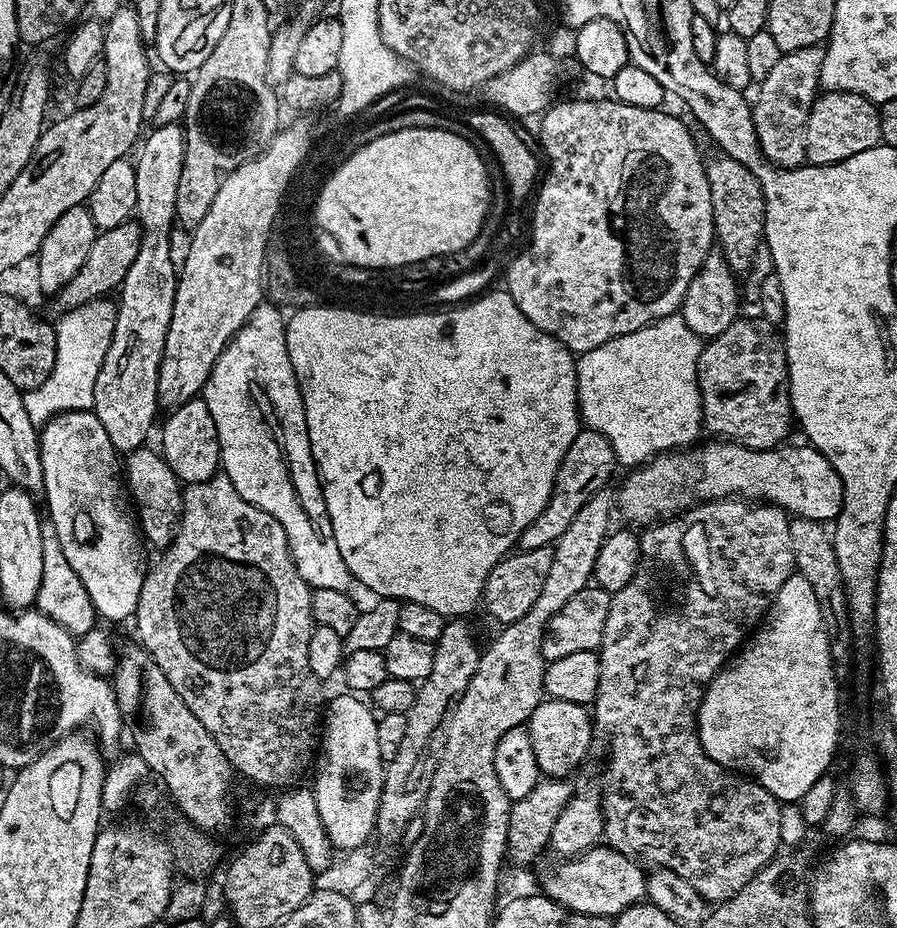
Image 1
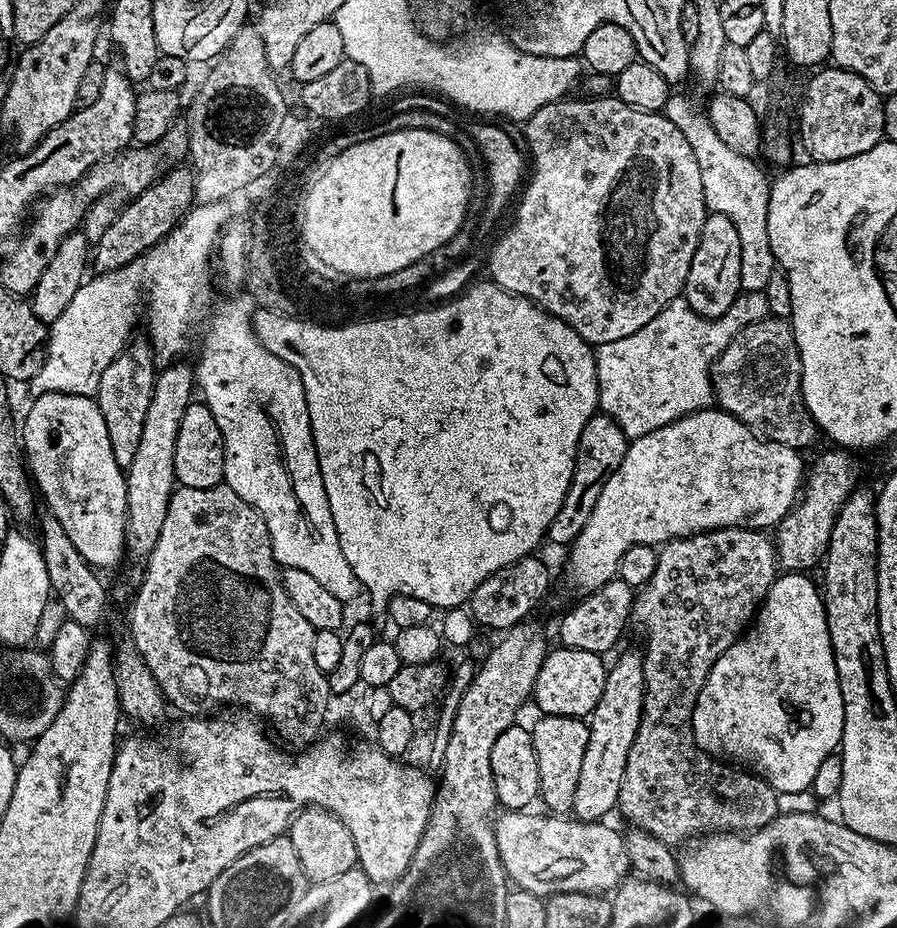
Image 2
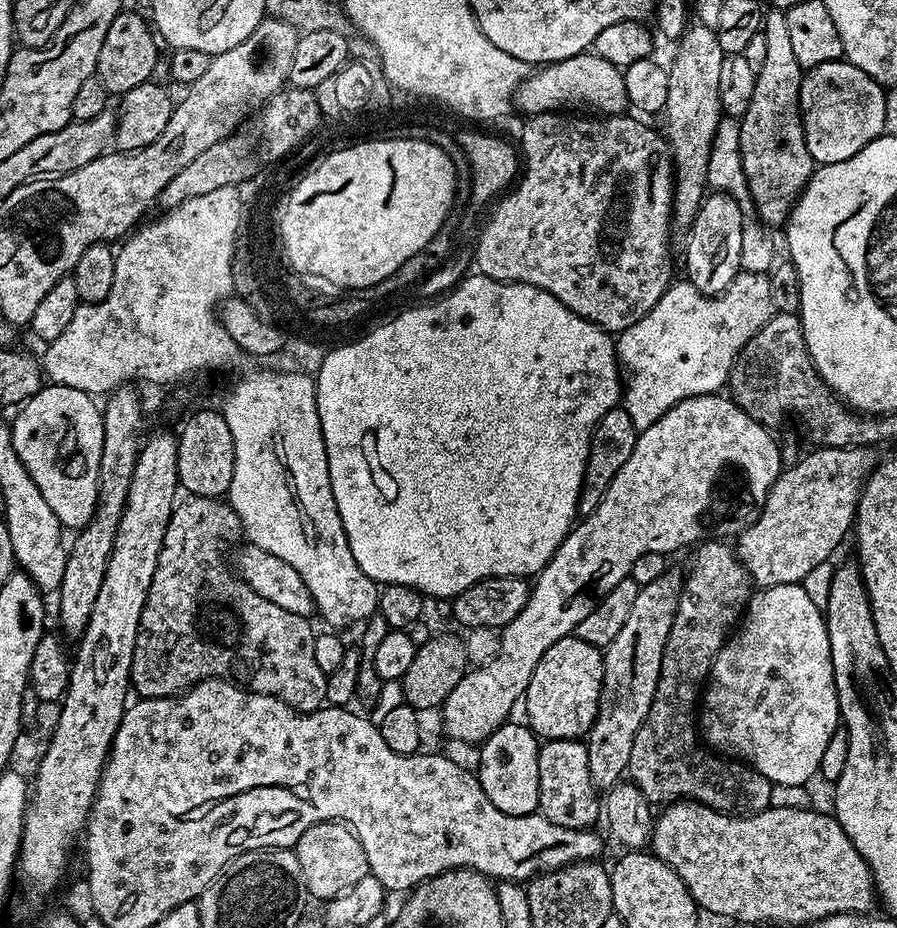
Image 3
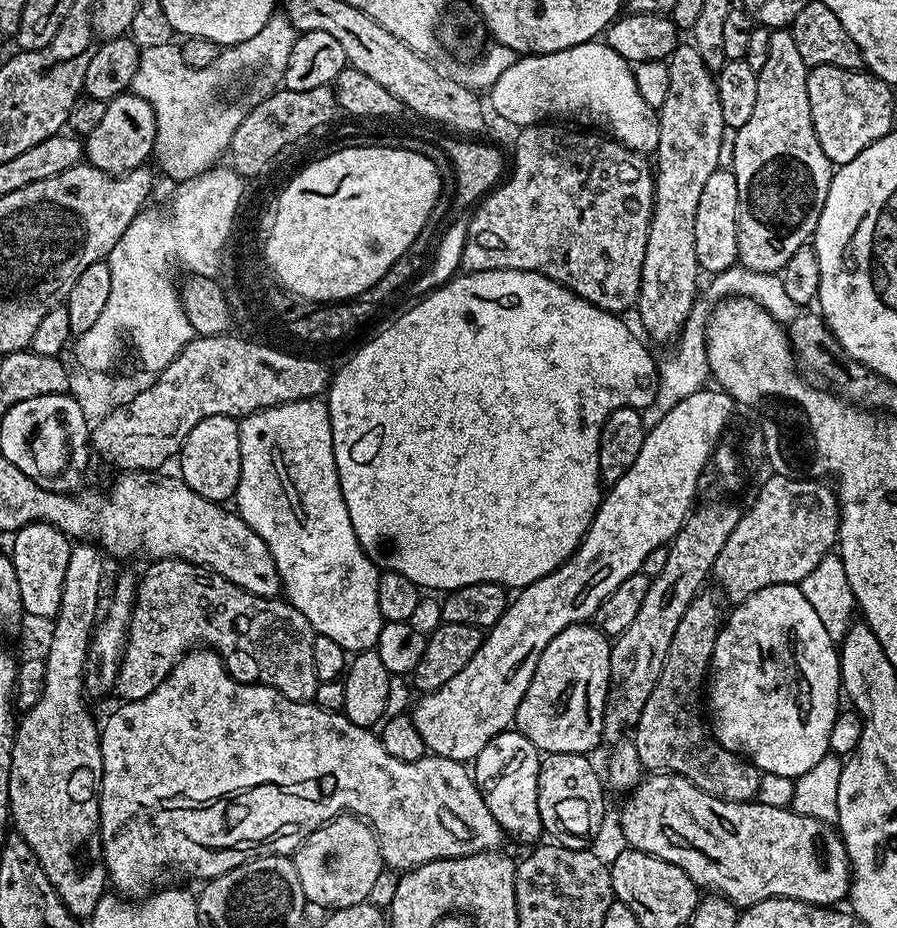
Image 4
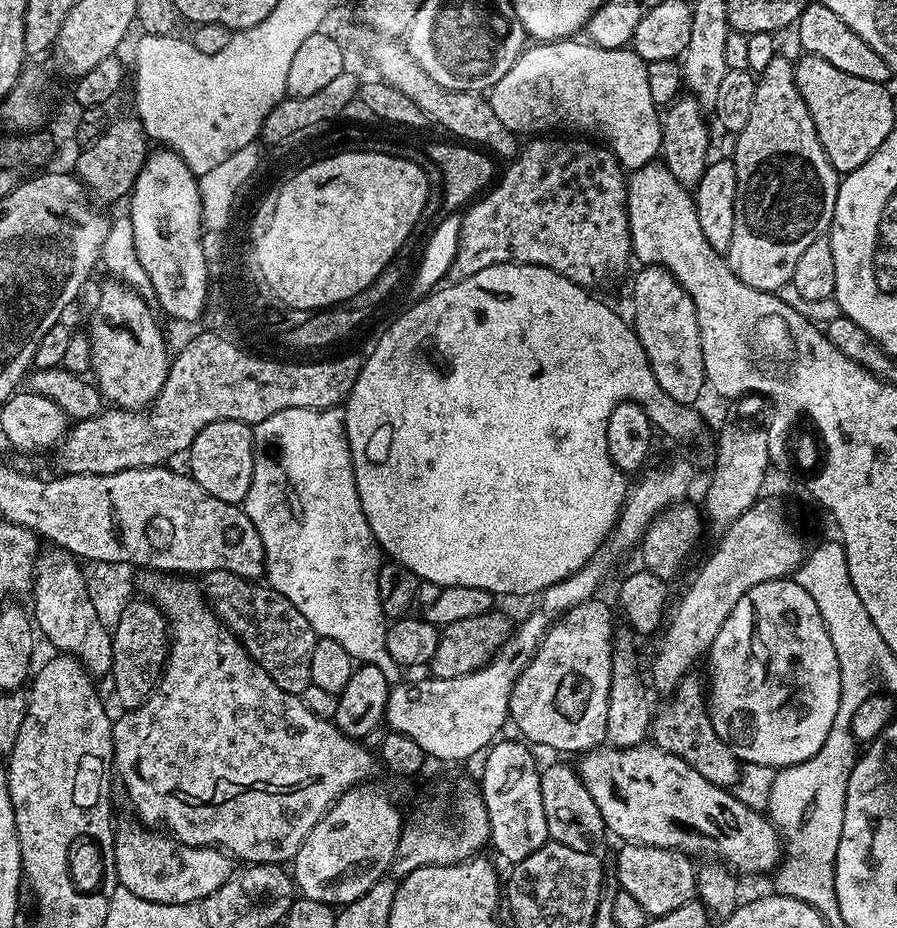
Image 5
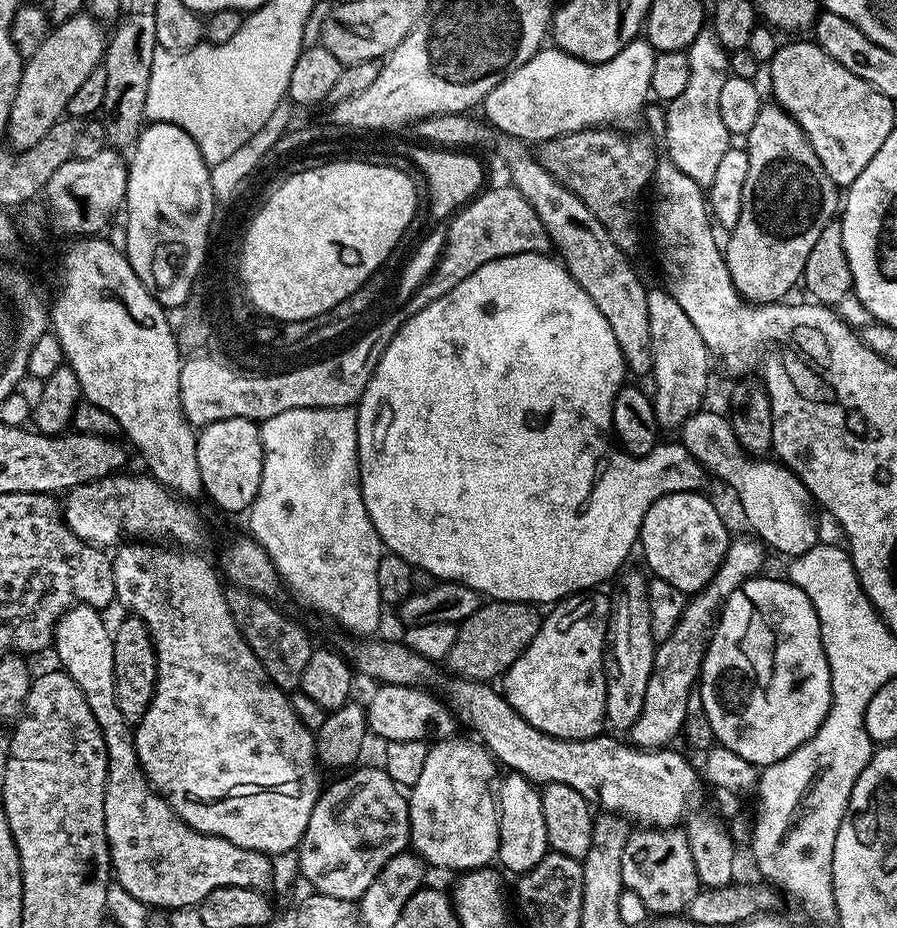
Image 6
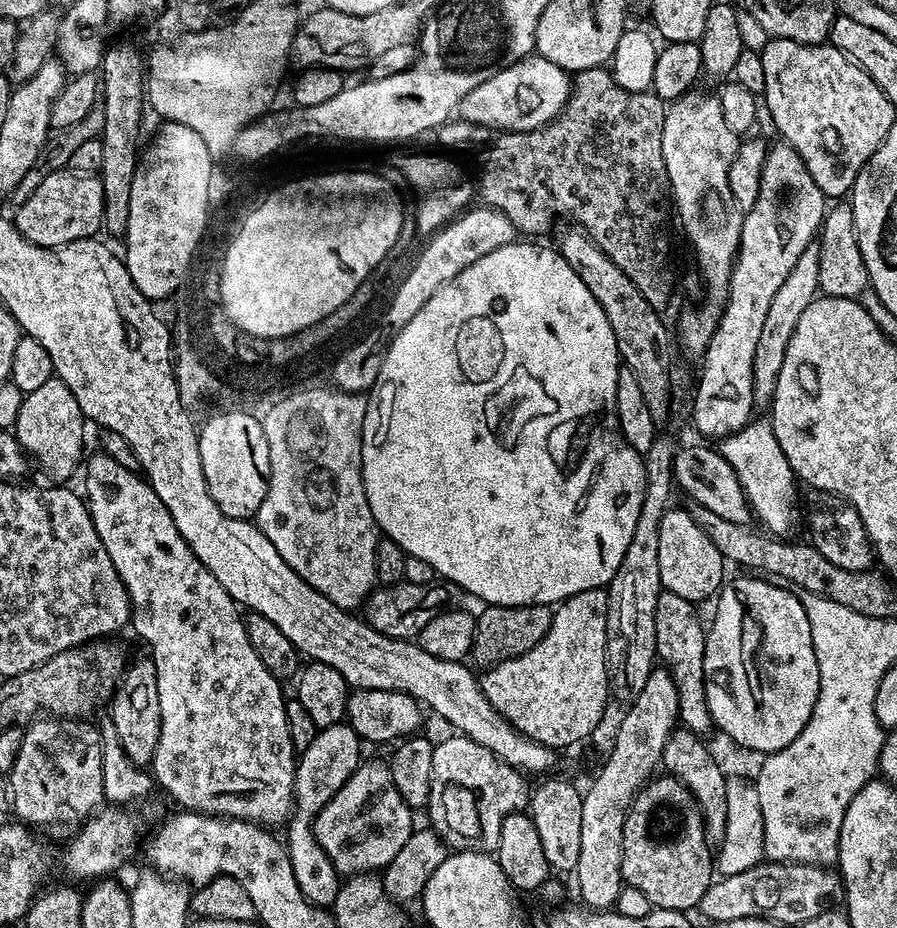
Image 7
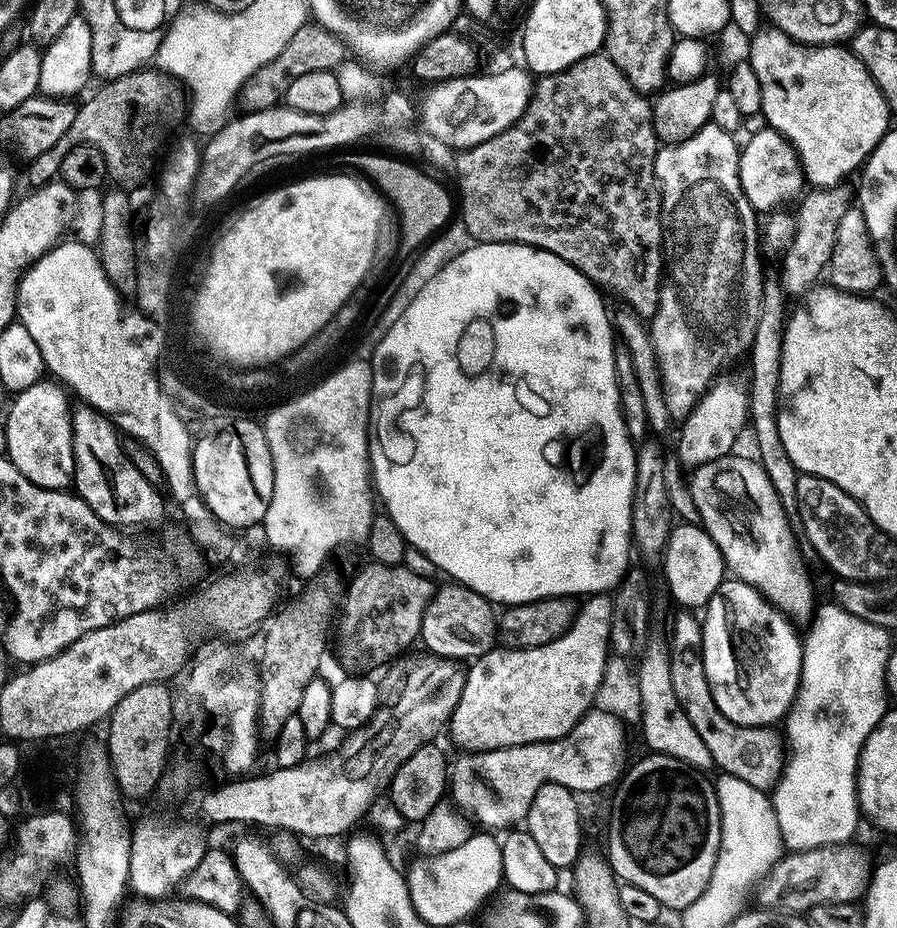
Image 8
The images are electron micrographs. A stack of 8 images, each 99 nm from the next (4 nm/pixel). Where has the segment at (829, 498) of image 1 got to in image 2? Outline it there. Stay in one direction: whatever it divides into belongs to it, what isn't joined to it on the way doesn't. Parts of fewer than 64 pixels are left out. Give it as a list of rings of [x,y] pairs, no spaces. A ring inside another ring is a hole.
[[[719,406],[703,408],[697,412],[692,412],[680,420],[670,422],[658,430],[654,430],[645,436],[635,437],[629,443],[626,450],[626,458],[622,458],[622,466],[610,474],[606,487],[602,490],[602,495],[598,497],[598,502],[594,505],[594,514],[590,514],[590,522],[582,526],[582,534],[578,534],[576,541],[570,545],[572,552],[568,556],[568,569],[564,572],[564,588],[572,595],[572,598],[583,598],[594,590],[598,590],[606,582],[617,579],[622,562],[622,554],[630,550],[630,546],[639,544],[650,544],[653,546],[663,546],[672,540],[678,540],[686,536],[694,536],[697,532],[713,532],[715,528],[754,528],[757,530],[772,530],[780,521],[786,518],[786,514],[796,505],[798,497],[802,492],[802,485],[806,479],[806,460],[804,460],[797,449],[779,444],[773,440],[765,440],[763,436],[757,436],[751,428],[747,428],[738,418],[724,411]]]

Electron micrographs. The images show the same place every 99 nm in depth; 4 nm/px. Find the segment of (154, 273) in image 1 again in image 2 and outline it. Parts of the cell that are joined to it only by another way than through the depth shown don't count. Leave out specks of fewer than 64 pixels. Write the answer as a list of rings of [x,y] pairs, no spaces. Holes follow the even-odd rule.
[[[133,339],[125,344],[124,349],[110,362],[106,374],[102,374],[100,390],[94,399],[102,410],[102,418],[106,418],[106,434],[110,434],[110,450],[114,450],[114,458],[118,466],[128,469],[134,462],[134,454],[138,454],[138,445],[142,442],[142,426],[146,426],[146,410],[150,406],[150,398],[156,381],[157,365],[152,365],[154,353],[147,339]]]

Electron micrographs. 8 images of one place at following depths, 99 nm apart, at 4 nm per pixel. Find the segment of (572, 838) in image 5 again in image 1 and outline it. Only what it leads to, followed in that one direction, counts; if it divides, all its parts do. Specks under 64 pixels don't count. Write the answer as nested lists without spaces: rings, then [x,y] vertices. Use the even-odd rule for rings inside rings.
[[[545,698],[530,714],[527,725],[530,742],[534,742],[534,758],[538,758],[541,777],[568,778],[583,762],[592,748],[594,720],[583,704]]]

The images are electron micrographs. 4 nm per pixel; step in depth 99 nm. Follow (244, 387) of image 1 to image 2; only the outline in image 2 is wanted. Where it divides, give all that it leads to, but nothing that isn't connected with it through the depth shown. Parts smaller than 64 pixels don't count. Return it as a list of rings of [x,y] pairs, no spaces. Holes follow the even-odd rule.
[[[248,294],[232,296],[229,300],[222,301],[213,310],[212,317],[208,320],[208,329],[205,330],[204,341],[200,344],[200,361],[195,361],[194,364],[194,375],[199,391],[204,391],[203,403],[208,405],[210,414],[214,414],[214,422],[218,422],[218,430],[222,430],[222,438],[224,439],[223,483],[228,484],[230,490],[234,490],[234,494],[238,494],[238,498],[242,498],[242,502],[246,502],[250,506],[254,506],[254,510],[258,510],[258,514],[266,522],[266,530],[270,534],[274,558],[281,569],[306,570],[306,574],[312,575],[317,582],[322,582],[322,586],[326,586],[326,590],[330,590],[330,594],[334,594],[334,598],[351,602],[356,595],[361,595],[362,589],[354,570],[350,570],[350,562],[346,562],[346,554],[342,554],[342,546],[338,542],[338,530],[334,526],[334,518],[330,514],[330,502],[326,498],[326,490],[322,486],[322,474],[318,466],[316,447],[310,426],[310,414],[306,406],[306,390],[302,386],[302,378],[298,374],[298,370],[287,364],[282,358],[278,358],[278,354],[270,354],[270,350],[266,350],[266,346],[262,346],[262,342],[252,331],[252,313],[256,311],[257,307],[257,301]]]

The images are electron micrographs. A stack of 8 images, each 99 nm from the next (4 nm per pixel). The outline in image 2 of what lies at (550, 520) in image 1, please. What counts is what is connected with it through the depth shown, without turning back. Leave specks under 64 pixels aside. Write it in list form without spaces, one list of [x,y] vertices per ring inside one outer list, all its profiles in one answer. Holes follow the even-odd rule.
[[[597,414],[582,426],[582,434],[578,438],[578,450],[576,451],[576,461],[574,462],[574,474],[570,478],[570,490],[566,490],[566,498],[562,502],[558,514],[554,514],[554,522],[550,522],[547,543],[564,544],[570,546],[582,534],[582,526],[590,522],[590,514],[594,514],[594,505],[598,502],[598,497],[602,495],[602,490],[606,487],[606,482],[618,466],[622,466],[622,458],[626,458],[626,450],[630,443],[630,437],[614,422],[614,418],[603,414]]]

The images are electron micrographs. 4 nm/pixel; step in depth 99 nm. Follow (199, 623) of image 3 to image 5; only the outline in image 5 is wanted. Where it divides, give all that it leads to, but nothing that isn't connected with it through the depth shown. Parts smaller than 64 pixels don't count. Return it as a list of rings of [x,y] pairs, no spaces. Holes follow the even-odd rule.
[[[226,570],[203,573],[202,591],[216,611],[216,617],[240,639],[253,662],[262,666],[278,687],[295,696],[306,690],[306,686],[312,683],[310,654],[314,654],[314,642],[318,637],[310,622],[298,614],[285,596],[267,583],[247,580]],[[132,598],[122,618],[119,619],[112,633],[112,670],[110,681],[116,691],[116,700],[121,709],[131,710],[142,706],[156,689],[160,674],[164,670],[164,662],[168,659],[170,647],[170,629],[167,619],[160,607],[147,598]]]

